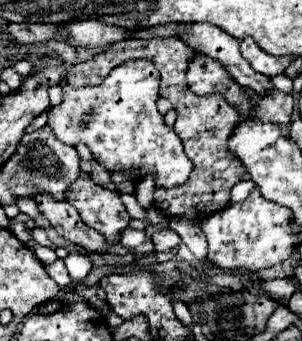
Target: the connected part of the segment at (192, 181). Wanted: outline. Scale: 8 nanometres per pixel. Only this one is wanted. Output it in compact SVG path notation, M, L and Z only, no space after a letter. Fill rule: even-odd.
M177 38L123 40L119 44L111 44L103 52L95 54L91 60L75 64L67 72L67 82L75 88L97 86L103 82L103 78L113 68L117 68L123 62L133 60L133 58L145 58L145 60L151 60L155 64L155 68L161 74L159 96L167 98L171 102L171 108L177 112L175 134L181 138L181 142L185 146L185 154L193 162L193 172L181 188L173 188L173 190L157 188L155 198L153 198L153 206L163 216L183 216L183 218L193 220L193 222L203 222L207 216L229 206L231 188L241 180L241 176L245 174L245 168L227 150L227 140L229 140L235 124L239 122L239 112L235 108L231 108L223 100L223 96L219 96L219 94L199 98L187 88L186 72L189 58L193 52L192 48Z

